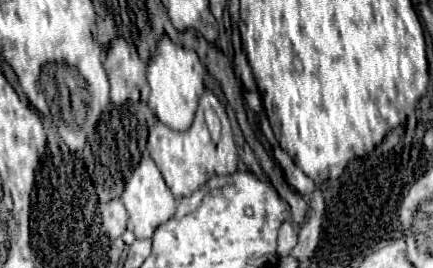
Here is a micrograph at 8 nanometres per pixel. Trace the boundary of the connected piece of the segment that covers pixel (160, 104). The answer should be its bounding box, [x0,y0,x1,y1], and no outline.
[147,36,205,132]

